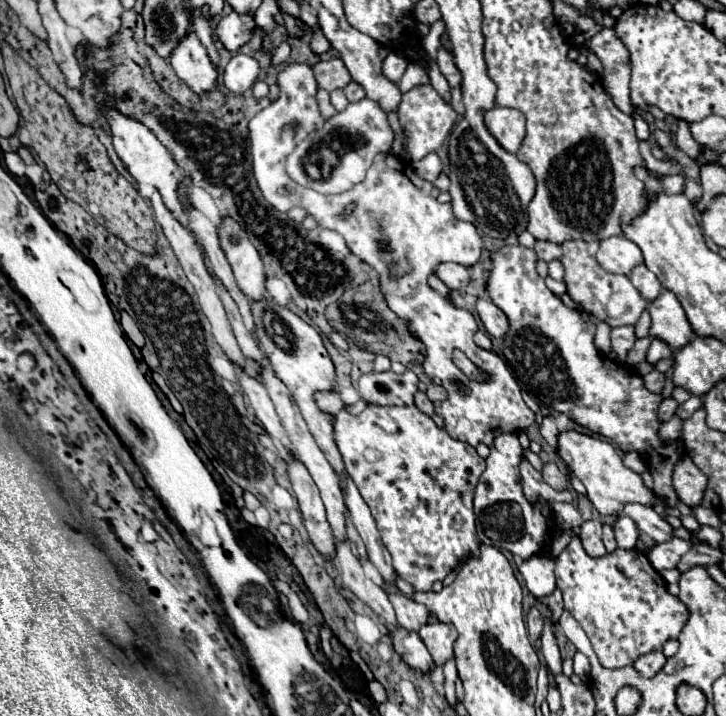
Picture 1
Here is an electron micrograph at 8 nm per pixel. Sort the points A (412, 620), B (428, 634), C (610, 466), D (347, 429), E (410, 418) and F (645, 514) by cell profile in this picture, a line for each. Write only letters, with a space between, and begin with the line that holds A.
A
B
C
D E
F

